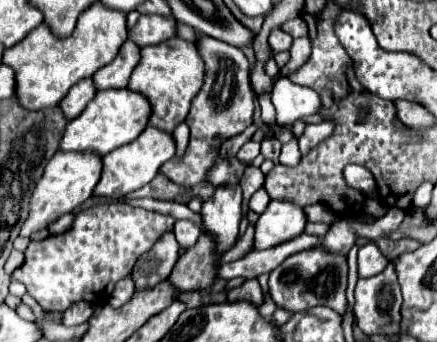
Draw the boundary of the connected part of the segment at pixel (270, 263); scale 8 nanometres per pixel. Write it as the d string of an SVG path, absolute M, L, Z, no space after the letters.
M300 234L300 236L278 246L266 250L254 250L240 260L230 262L230 264L222 264L218 274L224 280L238 278L238 276L244 280L258 278L260 274L270 273L290 255L314 248L318 244L320 244L318 236Z

